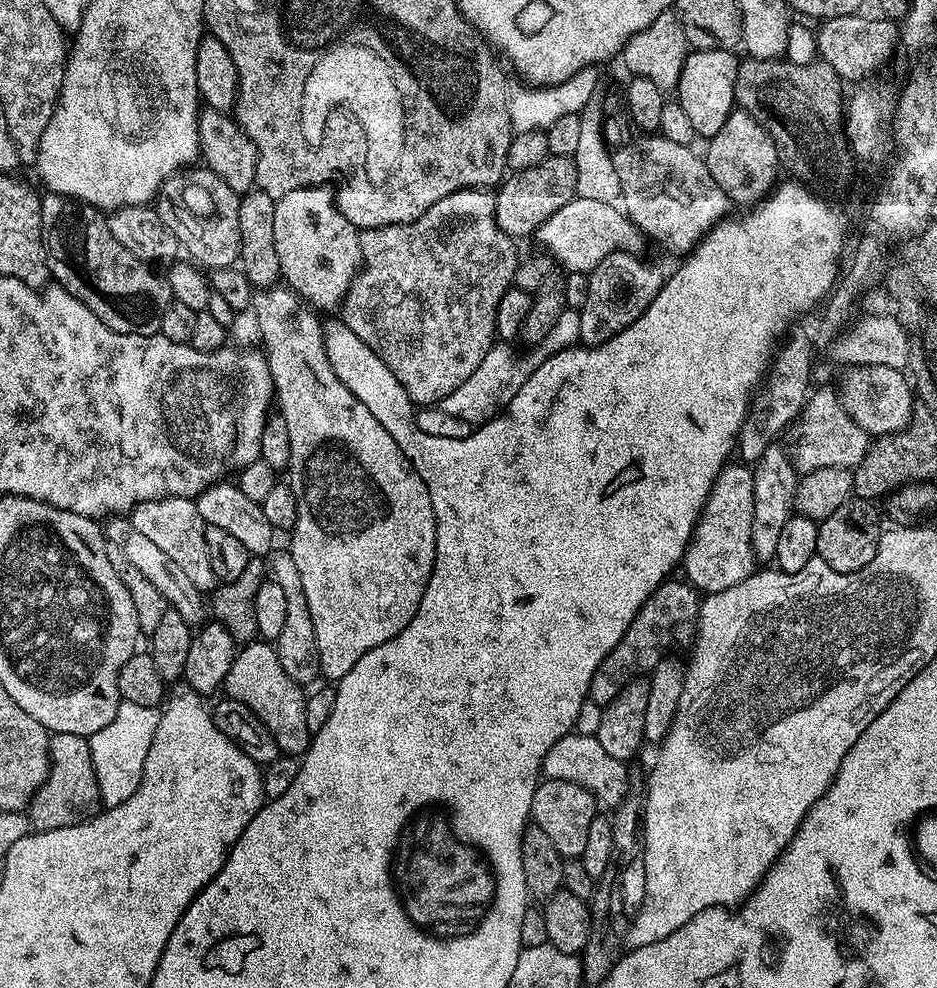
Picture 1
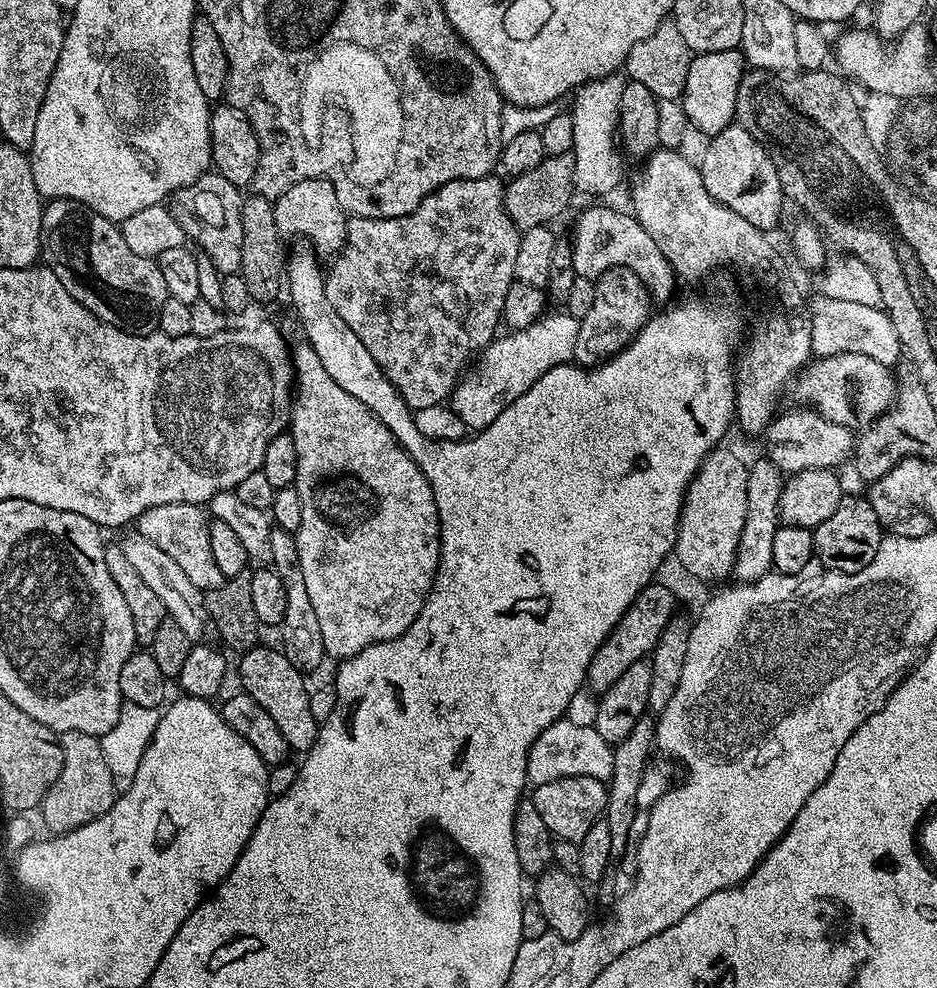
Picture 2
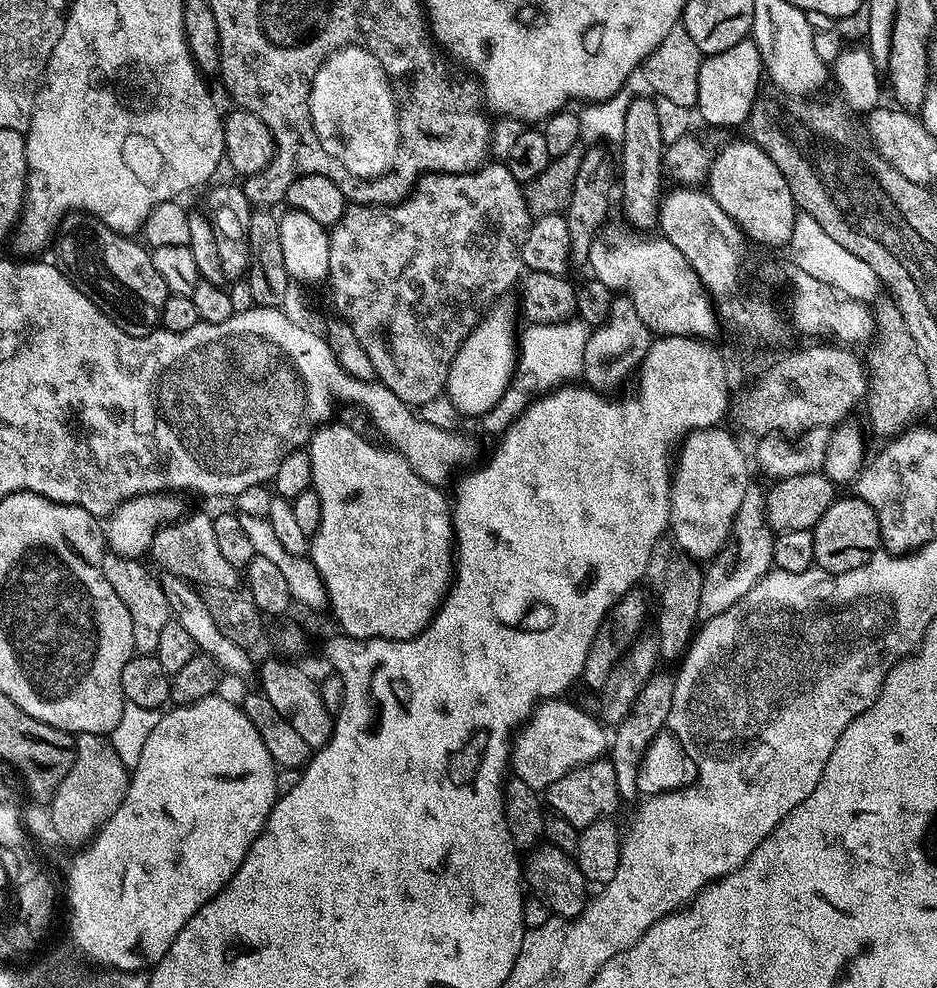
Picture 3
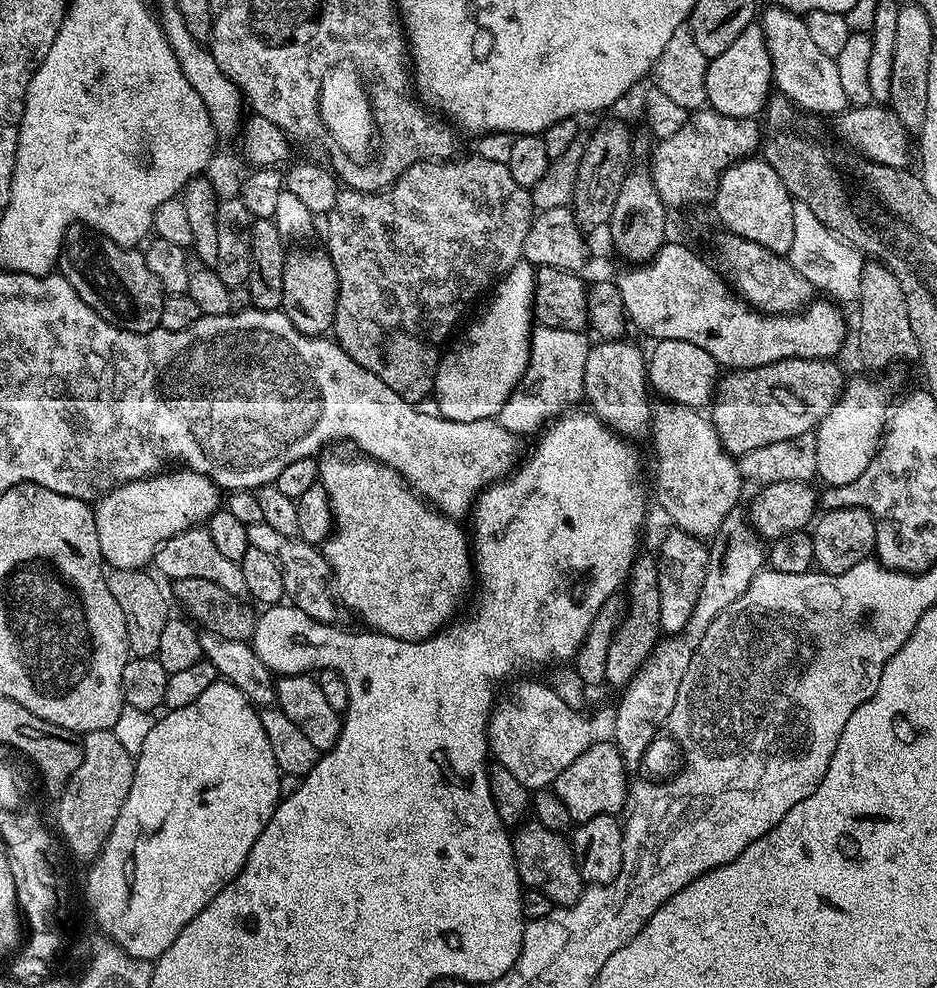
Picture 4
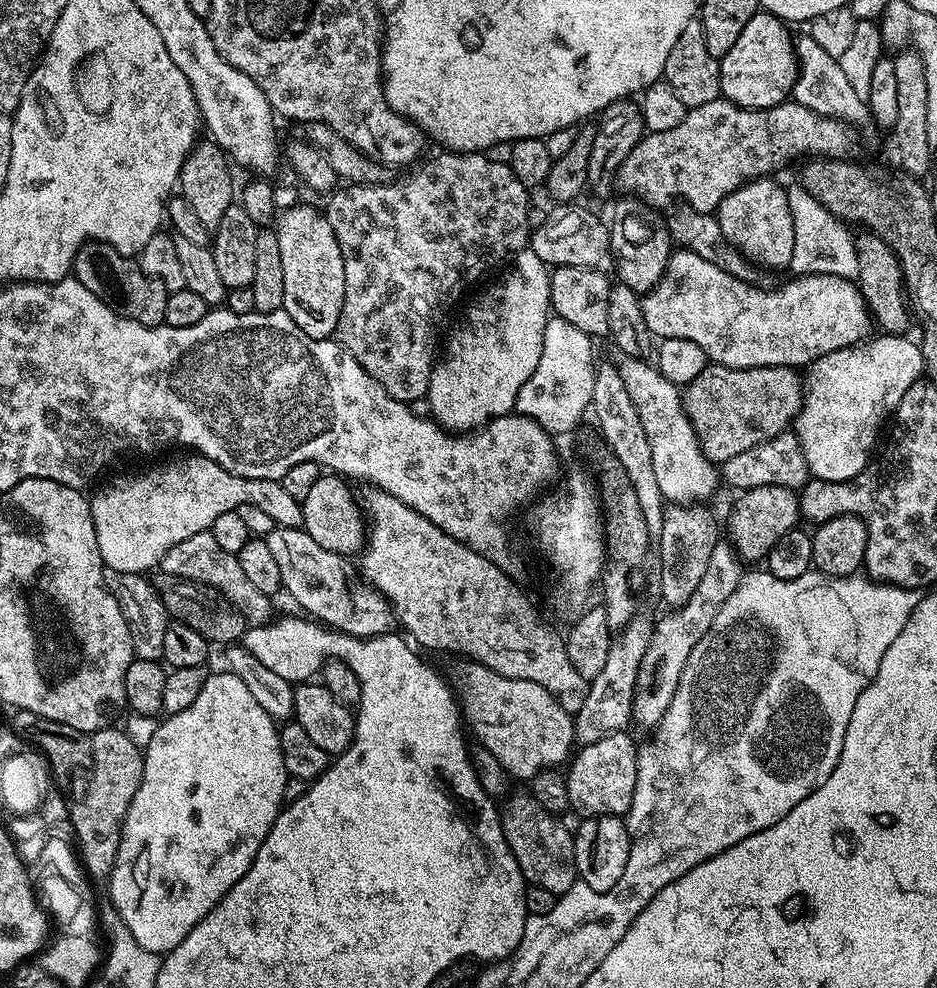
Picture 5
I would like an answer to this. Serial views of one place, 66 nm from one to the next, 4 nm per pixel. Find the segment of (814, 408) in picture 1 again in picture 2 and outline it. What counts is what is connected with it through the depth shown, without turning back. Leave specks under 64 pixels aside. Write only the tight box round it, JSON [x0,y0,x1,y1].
[762,406,853,474]

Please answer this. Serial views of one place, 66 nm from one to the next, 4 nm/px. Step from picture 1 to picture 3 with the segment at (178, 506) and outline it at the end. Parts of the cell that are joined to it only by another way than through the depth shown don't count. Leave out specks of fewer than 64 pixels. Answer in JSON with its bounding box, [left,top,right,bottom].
[150,512,241,588]

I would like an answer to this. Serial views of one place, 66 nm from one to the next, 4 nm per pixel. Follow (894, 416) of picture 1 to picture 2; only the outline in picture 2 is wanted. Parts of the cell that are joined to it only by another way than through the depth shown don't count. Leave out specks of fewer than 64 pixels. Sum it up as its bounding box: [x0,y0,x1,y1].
[794,354,896,430]

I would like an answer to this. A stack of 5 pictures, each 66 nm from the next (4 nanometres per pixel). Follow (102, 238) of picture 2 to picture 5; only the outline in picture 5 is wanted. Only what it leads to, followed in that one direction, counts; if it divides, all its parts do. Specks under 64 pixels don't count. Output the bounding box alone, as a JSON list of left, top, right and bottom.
[71,242,168,328]

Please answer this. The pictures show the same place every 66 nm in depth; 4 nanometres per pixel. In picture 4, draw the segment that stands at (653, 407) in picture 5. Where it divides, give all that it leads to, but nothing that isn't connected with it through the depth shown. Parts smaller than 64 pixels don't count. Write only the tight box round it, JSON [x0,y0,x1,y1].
[651,402,742,538]

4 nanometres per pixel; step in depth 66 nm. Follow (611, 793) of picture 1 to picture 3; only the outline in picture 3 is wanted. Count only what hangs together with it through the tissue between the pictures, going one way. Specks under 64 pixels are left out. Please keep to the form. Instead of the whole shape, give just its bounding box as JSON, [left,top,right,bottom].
[510,698,610,790]

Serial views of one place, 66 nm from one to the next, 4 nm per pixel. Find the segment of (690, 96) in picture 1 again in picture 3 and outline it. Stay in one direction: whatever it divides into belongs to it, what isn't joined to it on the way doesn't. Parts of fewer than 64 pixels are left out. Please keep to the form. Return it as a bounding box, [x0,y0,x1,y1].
[695,40,765,128]

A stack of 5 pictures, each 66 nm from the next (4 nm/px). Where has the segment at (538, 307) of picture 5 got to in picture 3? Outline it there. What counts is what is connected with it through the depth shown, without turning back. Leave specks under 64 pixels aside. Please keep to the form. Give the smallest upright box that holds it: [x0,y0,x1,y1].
[446,298,518,417]

